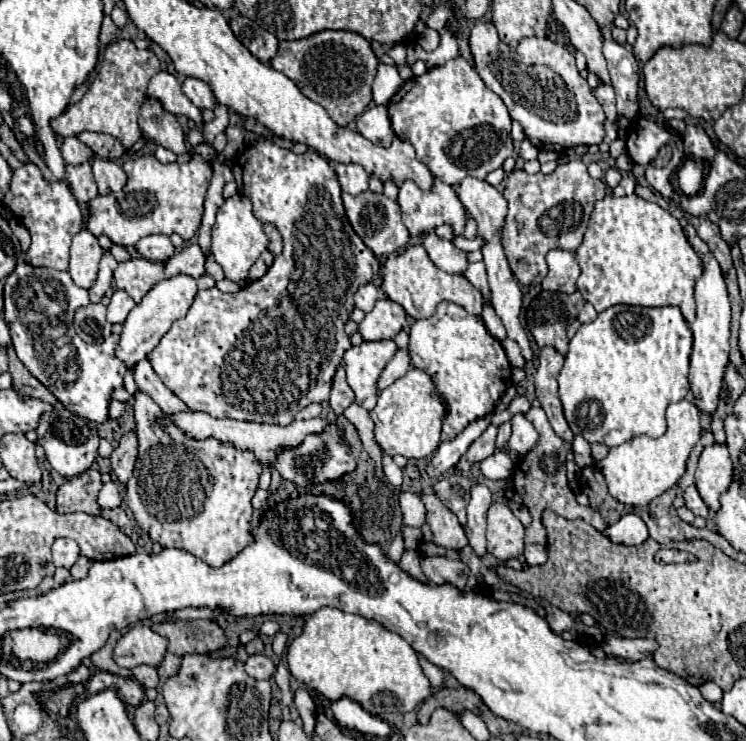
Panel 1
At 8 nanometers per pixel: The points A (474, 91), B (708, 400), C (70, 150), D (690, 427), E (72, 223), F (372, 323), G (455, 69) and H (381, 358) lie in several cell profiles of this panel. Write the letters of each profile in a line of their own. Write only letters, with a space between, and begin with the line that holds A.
A G
B
C
D
E
F
H

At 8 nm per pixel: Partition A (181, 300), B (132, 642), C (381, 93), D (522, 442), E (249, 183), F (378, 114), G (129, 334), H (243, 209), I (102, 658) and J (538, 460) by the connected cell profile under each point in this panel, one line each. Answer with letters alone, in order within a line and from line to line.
A G
B
C
D
E
F
H
I
J

